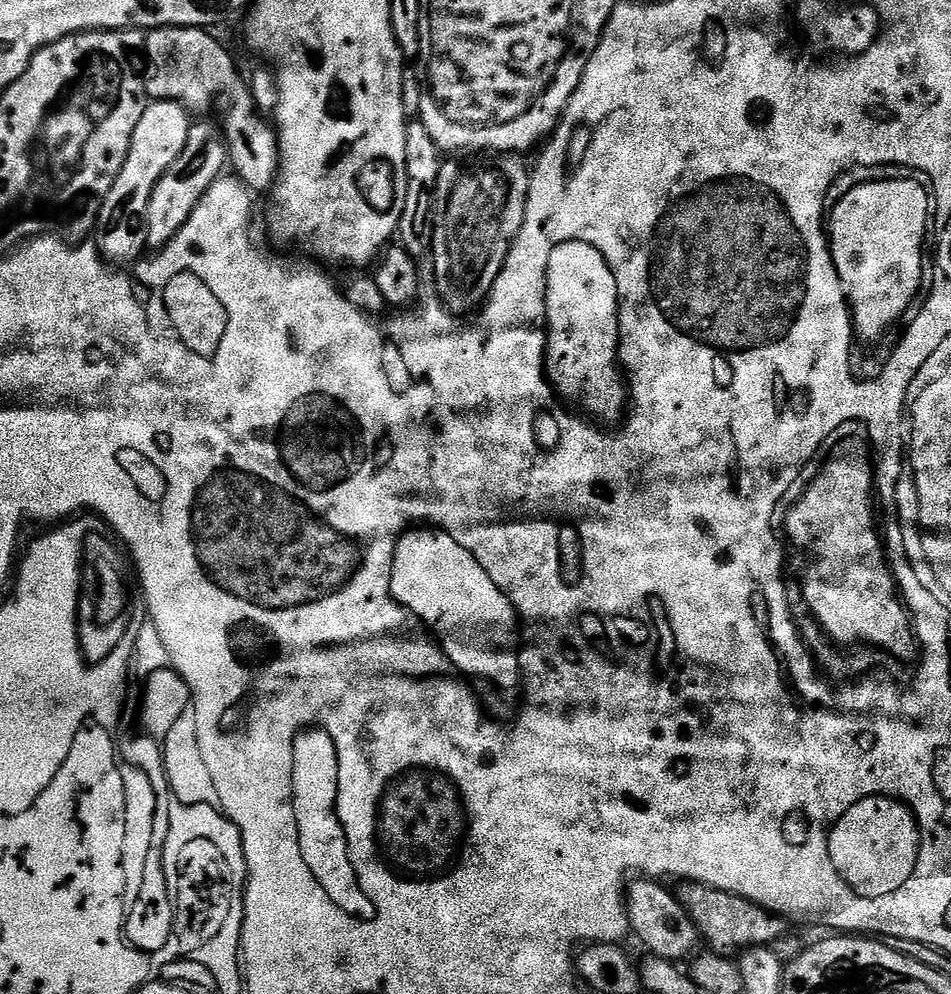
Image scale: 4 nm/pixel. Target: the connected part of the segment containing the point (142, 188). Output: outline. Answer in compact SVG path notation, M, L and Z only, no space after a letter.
M152 100L146 114L142 114L138 127L134 129L130 154L126 154L122 174L114 178L114 186L104 199L100 218L94 229L96 236L104 236L98 240L98 247L105 261L116 266L128 266L124 264L131 265L145 255L148 248L146 214L150 210L150 194L154 194L158 178L162 178L162 174L170 170L170 162L174 162L178 154L182 154L189 127L190 113L177 100Z

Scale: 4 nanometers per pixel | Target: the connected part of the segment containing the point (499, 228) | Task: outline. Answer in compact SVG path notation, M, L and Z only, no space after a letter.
M514 152L464 155L468 156L460 156L457 160L445 159L441 163L436 183L434 231L430 249L432 272L436 275L435 293L453 314L475 313L488 299L498 274L504 268L512 243L522 230L530 179L530 168L524 165L523 155Z

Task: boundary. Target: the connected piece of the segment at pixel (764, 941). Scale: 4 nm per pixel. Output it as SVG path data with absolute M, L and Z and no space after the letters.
M684 882L679 885L678 899L696 924L697 933L708 943L707 947L719 956L743 953L745 948L771 946L786 932L785 917L763 908L753 900L747 900L733 892L715 888L709 884Z

